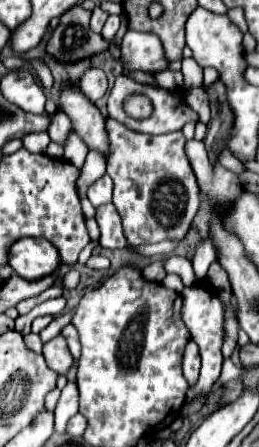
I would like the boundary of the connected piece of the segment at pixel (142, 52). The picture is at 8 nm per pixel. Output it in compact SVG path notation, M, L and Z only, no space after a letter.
M128 29L122 39L122 65L136 71L160 71L166 69L168 61L156 35Z

